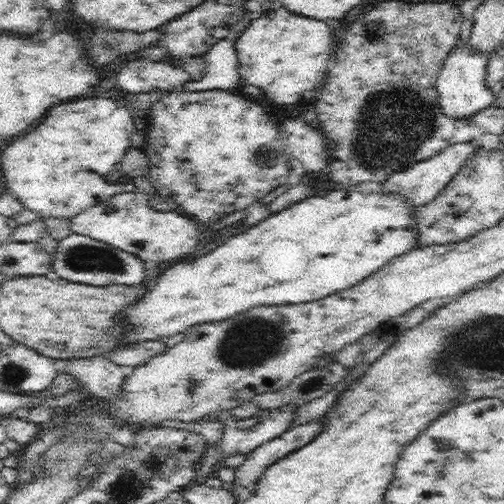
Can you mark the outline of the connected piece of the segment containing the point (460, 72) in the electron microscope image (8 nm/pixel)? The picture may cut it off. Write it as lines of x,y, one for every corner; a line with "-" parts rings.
465,46
457,48
449,54
438,75
435,103
438,105
439,114
448,120
468,120
478,114
481,110
495,104
496,100
484,86
483,76
488,56
470,56

